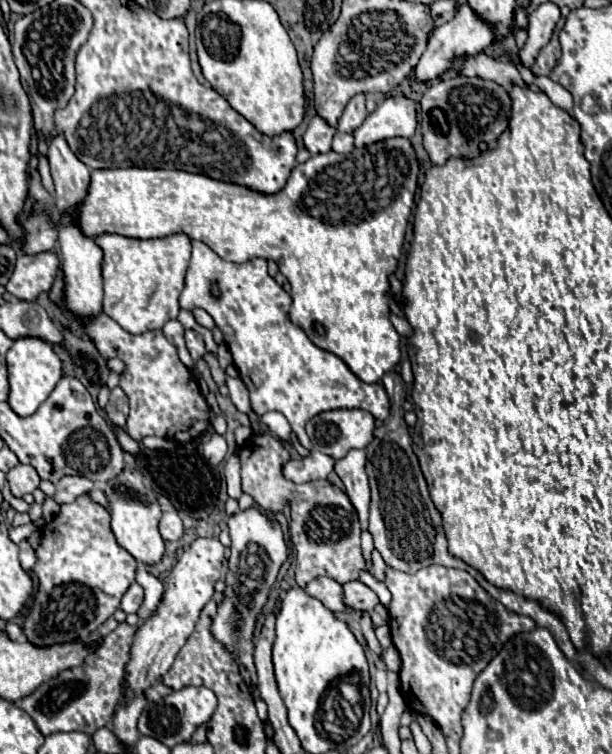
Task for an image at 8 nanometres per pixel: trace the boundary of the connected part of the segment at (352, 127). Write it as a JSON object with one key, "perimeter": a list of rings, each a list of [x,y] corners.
{"perimeter":[[[360,93],[360,95],[350,99],[342,117],[338,119],[336,129],[340,133],[354,133],[362,125],[362,121],[366,119],[366,115],[368,115],[368,111],[366,111],[366,105],[364,105],[364,95]]]}

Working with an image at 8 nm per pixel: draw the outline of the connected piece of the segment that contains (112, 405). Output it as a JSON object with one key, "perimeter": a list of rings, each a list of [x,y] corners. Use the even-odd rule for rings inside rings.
{"perimeter":[[[114,387],[110,391],[110,401],[106,405],[106,415],[112,419],[112,423],[124,427],[128,419],[128,397],[120,387]]]}

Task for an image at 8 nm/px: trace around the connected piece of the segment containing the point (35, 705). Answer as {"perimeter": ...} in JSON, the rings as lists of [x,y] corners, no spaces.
{"perimeter":[[[120,623],[112,633],[104,637],[102,647],[86,657],[80,667],[62,671],[56,679],[40,685],[32,695],[20,701],[20,707],[34,719],[34,725],[42,735],[52,735],[58,731],[84,731],[92,735],[96,729],[110,723],[114,707],[122,697],[122,681],[126,677],[126,663],[136,627]]]}

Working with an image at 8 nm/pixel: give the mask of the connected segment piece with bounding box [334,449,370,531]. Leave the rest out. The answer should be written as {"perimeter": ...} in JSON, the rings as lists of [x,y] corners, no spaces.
{"perimeter":[[[360,449],[350,451],[344,459],[338,459],[334,463],[334,471],[342,479],[346,487],[346,495],[358,513],[362,531],[366,531],[368,527],[368,505],[370,505],[370,487],[368,487],[364,463],[366,463],[366,453]]]}

